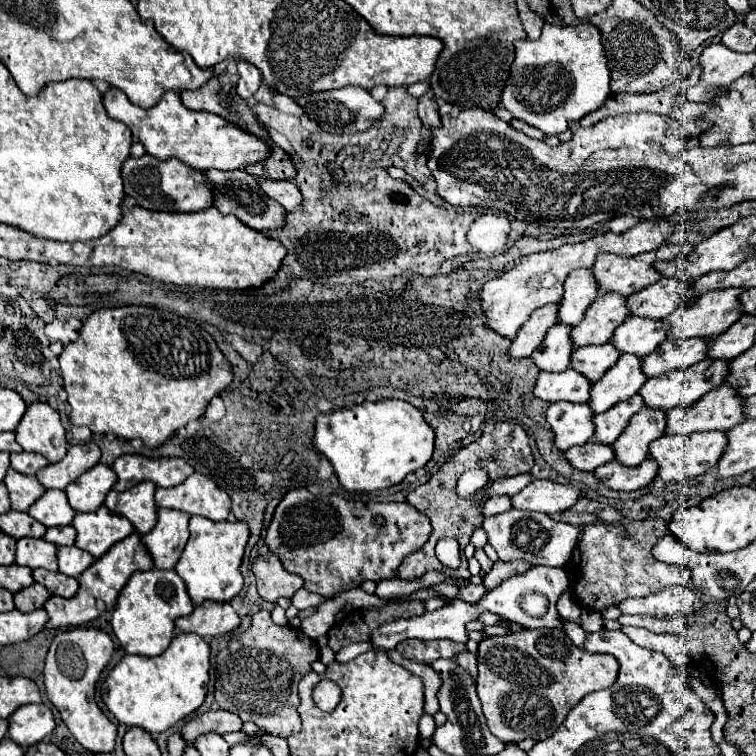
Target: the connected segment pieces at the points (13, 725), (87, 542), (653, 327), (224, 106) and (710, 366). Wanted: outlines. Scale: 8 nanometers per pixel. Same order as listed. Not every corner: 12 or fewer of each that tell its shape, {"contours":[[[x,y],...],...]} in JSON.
{"contours":[[[44,704],[20,706],[8,718],[10,738],[38,744],[56,726]],[[106,506],[78,512],[76,546],[100,558],[134,532]],[[630,316],[614,332],[622,354],[648,356],[664,342],[664,320]],[[212,76],[184,90],[190,110],[218,114],[270,142],[246,100],[236,96],[238,76]],[[724,360],[648,378],[650,408],[692,406],[728,376]]]}

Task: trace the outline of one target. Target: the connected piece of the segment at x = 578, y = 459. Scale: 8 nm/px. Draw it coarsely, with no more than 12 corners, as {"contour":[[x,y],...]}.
{"contour":[[586,442],[572,446],[568,462],[578,470],[614,460],[612,446]]}

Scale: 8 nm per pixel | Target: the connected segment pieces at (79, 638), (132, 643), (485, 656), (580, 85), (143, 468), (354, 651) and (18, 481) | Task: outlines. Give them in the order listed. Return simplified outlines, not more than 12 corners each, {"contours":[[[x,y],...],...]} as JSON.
{"contours":[[[96,628],[52,638],[44,686],[72,736],[112,752],[94,686],[114,652]],[[174,570],[134,572],[110,622],[128,654],[158,656],[194,604]],[[560,628],[488,636],[478,696],[502,742],[544,740],[618,660]],[[592,24],[520,40],[500,102],[562,134],[602,108],[610,72]],[[120,456],[114,490],[144,480],[182,484],[194,468],[182,458]],[[368,642],[348,644],[336,654],[336,662],[346,664],[358,654],[372,650]],[[12,468],[4,484],[12,510],[26,512],[46,490]]]}

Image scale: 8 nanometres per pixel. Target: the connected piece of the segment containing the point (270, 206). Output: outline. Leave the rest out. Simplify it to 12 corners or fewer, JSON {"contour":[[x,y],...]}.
{"contour":[[208,170],[214,206],[270,232],[286,208],[244,170]]}

